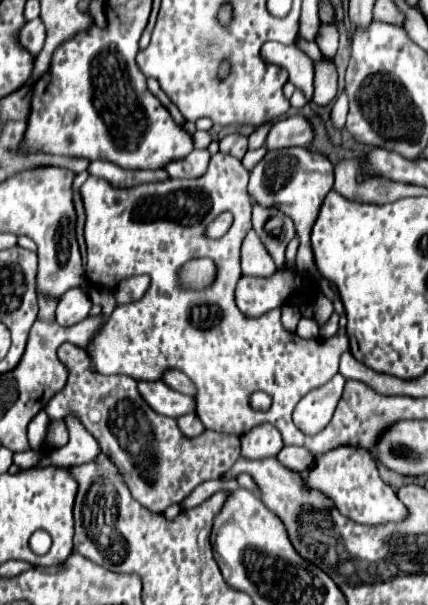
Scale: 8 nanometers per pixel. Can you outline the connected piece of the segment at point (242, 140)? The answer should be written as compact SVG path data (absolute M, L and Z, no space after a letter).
M237 133L223 137L221 139L221 151L229 153L229 155L233 155L237 159L243 159L243 155L247 153L247 137L237 135Z

